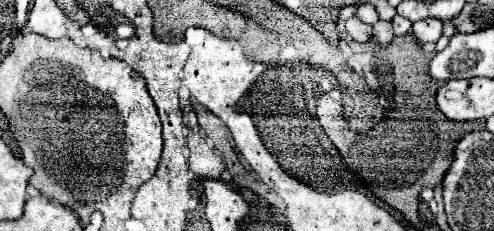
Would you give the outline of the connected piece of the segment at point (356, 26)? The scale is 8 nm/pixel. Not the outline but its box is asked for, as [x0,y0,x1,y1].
[345,17,373,43]

